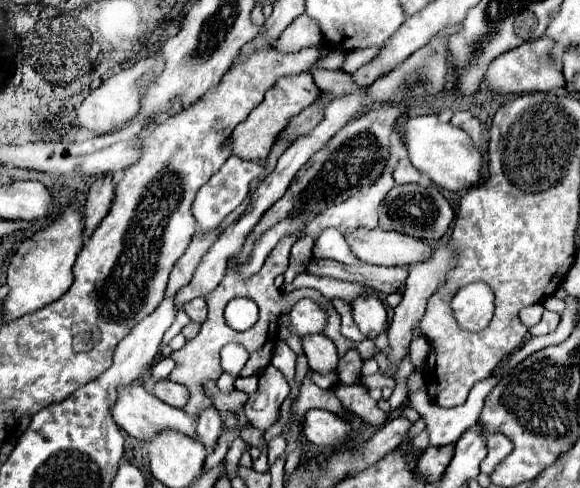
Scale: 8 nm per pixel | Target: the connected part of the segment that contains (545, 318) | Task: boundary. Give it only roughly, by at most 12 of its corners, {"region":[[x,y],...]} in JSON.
{"region":[[544,310],[542,320],[530,328],[532,336],[550,334],[560,322],[560,314]]}

